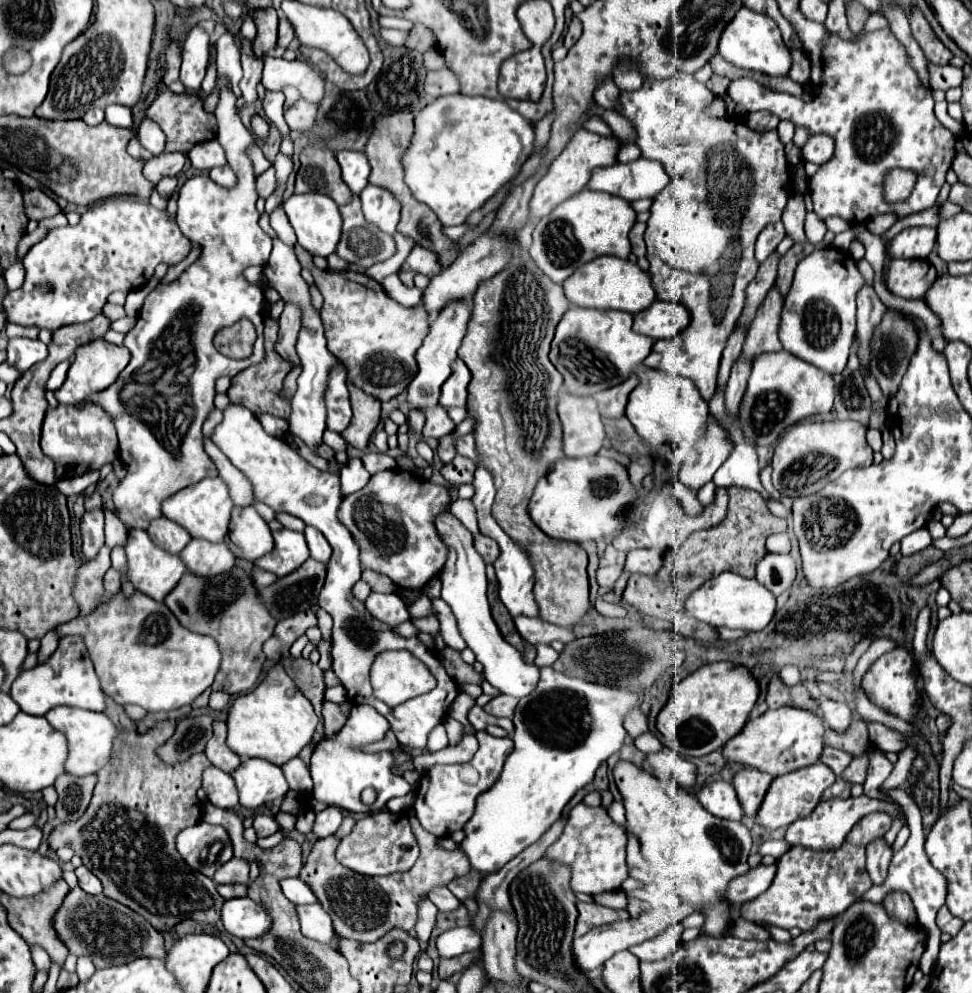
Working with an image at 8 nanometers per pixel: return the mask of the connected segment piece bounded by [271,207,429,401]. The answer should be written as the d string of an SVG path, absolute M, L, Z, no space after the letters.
M275 209L271 213L271 227L275 229L277 237L289 245L297 261L303 269L309 269L315 277L315 283L323 295L321 307L321 321L325 327L325 337L329 351L341 359L347 367L347 381L361 387L365 393L389 401L401 395L413 377L417 375L417 361L415 353L421 347L421 341L427 335L429 327L429 313L425 305L417 307L403 307L393 301L383 287L367 277L365 273L355 271L321 271L313 265L313 257L297 245L293 235L293 227L289 225L283 209Z

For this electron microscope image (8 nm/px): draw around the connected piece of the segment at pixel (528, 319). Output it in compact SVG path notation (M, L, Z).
M527 259L527 261L521 261L521 263L511 263L507 265L501 273L493 275L491 279L487 281L481 281L479 289L477 289L477 295L473 297L475 301L475 307L473 307L473 317L469 321L469 329L467 329L467 335L463 339L463 345L459 349L459 359L465 361L465 365L469 367L471 371L471 383L469 383L469 389L467 389L467 413L473 417L475 425L473 425L473 437L475 437L475 445L477 445L477 451L481 453L481 461L485 461L485 469L491 471L493 475L493 481L495 481L495 489L497 489L497 495L495 495L495 503L491 507L491 513L497 521L497 525L527 553L527 557L531 559L533 563L533 571L535 571L535 601L539 605L539 617L549 621L549 623L555 623L555 625L563 625L563 627L569 627L573 625L573 621L577 621L577 617L581 617L581 613L585 613L585 609L589 609L589 581L587 581L587 553L577 545L577 543L567 543L567 541L555 541L555 539L549 539L541 529L537 529L537 525L531 521L529 513L527 513L527 501L529 497L533 495L533 489L537 485L537 481L547 473L547 469L565 457L563 453L563 443L561 443L561 421L559 421L559 415L557 415L557 401L559 401L559 389L563 385L563 377L561 373L553 367L553 363L549 361L549 345L553 341L553 333L555 333L555 327L557 323L561 321L561 317L565 315L565 311L569 309L569 301L563 293L563 287L553 283L549 277L545 277L545 273L541 273L541 269L537 269L537 265L533 263L533 259Z

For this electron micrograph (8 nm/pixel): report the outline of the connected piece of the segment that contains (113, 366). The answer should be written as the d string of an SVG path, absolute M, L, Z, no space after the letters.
M95 339L89 345L81 345L75 351L75 361L71 363L69 371L67 371L67 379L61 385L61 389L55 391L57 401L63 405L77 405L81 403L87 395L97 393L101 389L105 389L109 383L113 383L119 373L125 369L125 365L129 363L129 349L123 345L113 345L107 343L105 339Z

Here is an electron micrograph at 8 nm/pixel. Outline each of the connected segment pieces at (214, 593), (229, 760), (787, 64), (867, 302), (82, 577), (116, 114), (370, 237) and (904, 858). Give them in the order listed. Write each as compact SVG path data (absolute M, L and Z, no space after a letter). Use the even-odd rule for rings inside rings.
M233 567L229 573L221 573L217 577L197 577L193 573L185 573L177 587L165 597L165 605L177 621L185 625L185 629L209 635L219 643L223 659L213 691L221 689L229 695L237 695L255 687L265 663L261 647L273 633L275 621L269 617L269 611L261 605L261 601L257 601L257 589L253 587L251 575L239 567Z
M213 721L213 737L205 745L205 755L211 761L211 765L223 769L225 773L231 773L239 767L241 759L239 755L233 755L231 749L225 745L227 737L227 725L223 721Z
M741 7L737 11L737 17L725 27L725 33L721 35L719 53L735 67L759 71L771 77L785 77L791 69L791 51L785 45L777 23L771 17L755 13L747 7Z
M863 285L857 293L857 335L859 335L859 359L861 365L869 367L869 335L873 335L873 329L877 321L881 321L885 313L885 305L877 297L873 285Z
M107 547L101 549L101 553L97 555L97 561L87 561L85 565L79 567L77 581L73 587L73 597L79 605L77 617L87 617L89 613L93 613L99 607L101 597L105 595L103 575L109 567L111 567L111 559L109 559Z
M109 105L105 109L105 121L109 125L115 125L115 127L133 127L131 109L129 107L121 107L121 105Z
M357 195L349 205L339 209L343 215L343 235L337 245L339 257L369 269L371 265L389 259L397 251L389 233L383 233L381 229L361 229L367 225L367 221L361 213L361 201Z
M895 789L895 791L891 791L889 795L891 795L897 803L901 803L901 807L905 809L905 815L907 815L907 819L909 819L911 835L909 835L907 843L893 855L891 867L888 869L887 878L883 885L871 887L871 889L863 895L863 899L881 903L883 897L885 897L889 891L896 890L907 891L907 893L911 895L913 905L915 905L915 909L917 909L917 919L919 919L919 923L929 931L927 951L925 951L923 961L921 961L923 971L927 971L927 969L931 969L933 963L937 961L937 953L939 953L939 945L941 945L941 939L939 939L939 937L941 937L941 931L939 931L939 927L935 925L935 915L937 915L937 911L945 905L947 879L945 879L945 875L943 875L941 871L937 871L937 869L931 865L931 861L929 861L929 857L927 857L927 853L925 853L925 849L923 849L923 845L925 845L925 837L923 837L923 835L925 835L925 833L923 833L923 827L921 827L921 813L919 813L919 807L917 807L917 803L913 801L913 797L907 795L903 789Z

